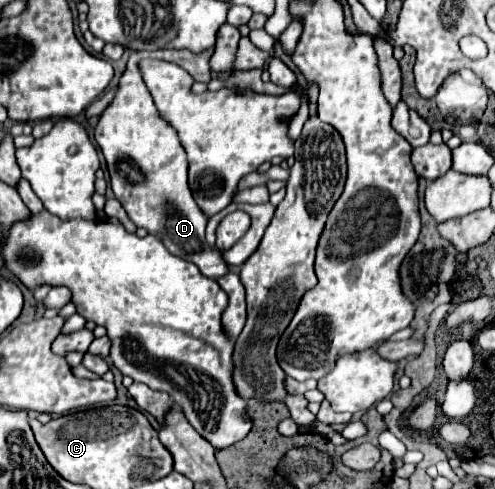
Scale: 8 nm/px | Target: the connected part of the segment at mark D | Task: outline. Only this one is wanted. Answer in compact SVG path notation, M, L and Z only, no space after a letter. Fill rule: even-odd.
M165 51L131 53L127 69L119 81L119 91L113 103L101 113L95 127L95 141L107 159L111 189L137 227L145 227L151 235L159 237L173 255L195 263L205 277L219 279L229 273L229 265L223 259L223 251L205 241L209 217L199 209L191 195L185 149L181 147L175 129L161 119L153 97L149 95L139 69L141 59L165 59ZM131 75L139 75L139 81Z

